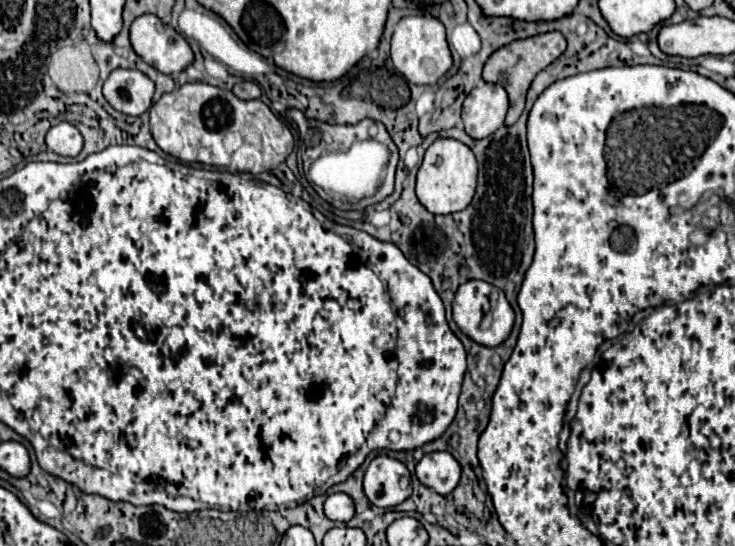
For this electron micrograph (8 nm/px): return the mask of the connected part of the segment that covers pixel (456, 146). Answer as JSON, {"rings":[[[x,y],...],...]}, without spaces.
{"rings":[[[438,138],[424,154],[424,162],[418,170],[416,196],[434,214],[452,214],[464,210],[474,196],[476,174],[478,162],[474,152],[466,144],[454,138]]]}

